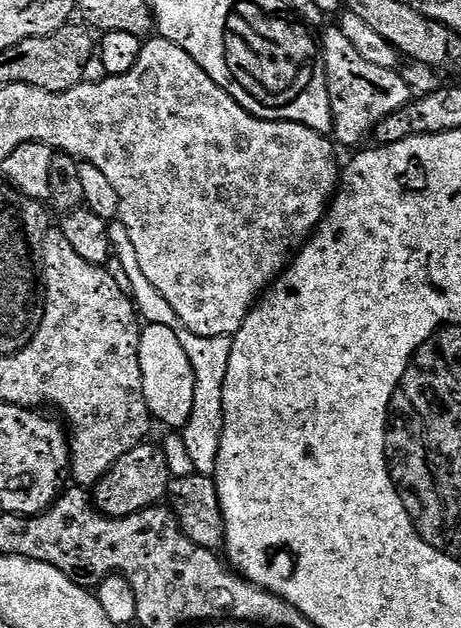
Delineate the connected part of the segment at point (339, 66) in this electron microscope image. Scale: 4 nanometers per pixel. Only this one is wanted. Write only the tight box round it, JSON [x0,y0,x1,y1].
[321,26,413,149]

